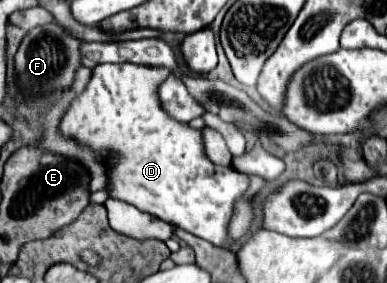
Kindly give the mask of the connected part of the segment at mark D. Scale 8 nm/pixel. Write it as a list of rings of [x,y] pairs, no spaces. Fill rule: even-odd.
[[[96,65],[92,81],[86,91],[72,101],[68,113],[64,115],[60,129],[64,135],[76,139],[78,143],[90,145],[100,153],[108,153],[110,165],[110,195],[122,201],[132,203],[134,207],[172,223],[216,247],[228,249],[234,239],[228,235],[228,225],[232,219],[234,203],[240,199],[250,179],[246,173],[236,171],[234,167],[222,167],[208,159],[204,149],[202,131],[190,129],[186,123],[178,123],[168,117],[158,101],[156,89],[168,77],[166,69],[146,69],[142,65]]]

